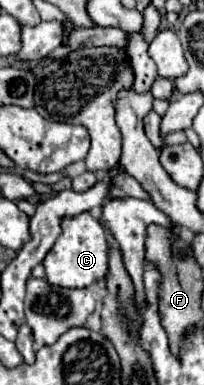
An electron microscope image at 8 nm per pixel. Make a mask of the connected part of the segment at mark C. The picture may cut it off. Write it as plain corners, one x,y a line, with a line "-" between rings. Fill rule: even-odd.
80,213
62,219
62,233
42,261
46,281
58,287
88,287
108,273
108,239
102,225
90,215

